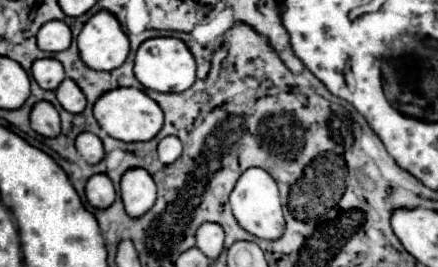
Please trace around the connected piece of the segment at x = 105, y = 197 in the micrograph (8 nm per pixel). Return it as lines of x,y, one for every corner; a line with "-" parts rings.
93,175
89,181
87,181
87,187
85,187
85,197
89,201
91,207
95,209
107,209
109,205
113,205
115,201
115,189
113,189
113,183
107,175

